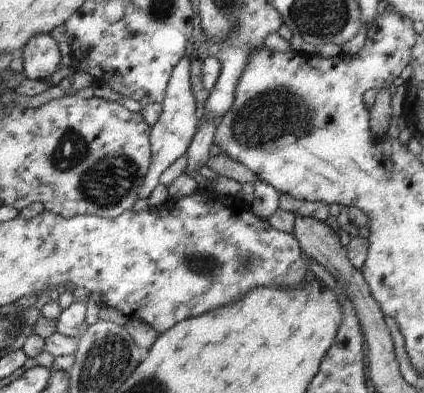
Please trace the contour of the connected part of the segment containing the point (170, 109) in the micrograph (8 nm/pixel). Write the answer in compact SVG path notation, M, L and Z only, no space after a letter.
M184 56L174 66L167 85L162 112L158 121L151 127L149 142L151 143L151 165L149 172L144 176L142 187L139 189L139 198L150 197L150 193L160 185L160 175L184 155L191 144L192 138L196 135L199 119L196 117L196 100L192 94L190 85L190 57Z

